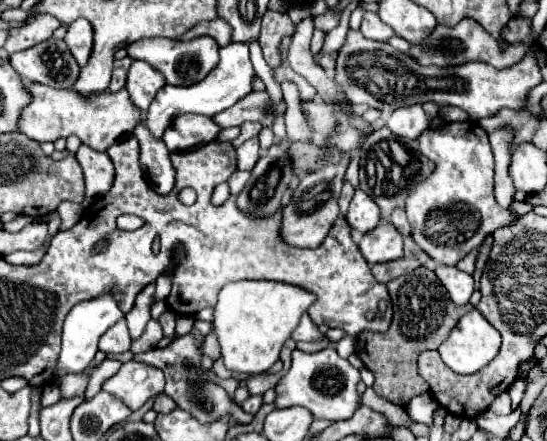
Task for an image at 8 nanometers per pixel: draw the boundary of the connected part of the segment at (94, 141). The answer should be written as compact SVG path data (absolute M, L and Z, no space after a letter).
M30 84L28 88L32 94L32 104L24 108L18 128L36 142L56 142L58 138L76 134L82 144L98 152L106 152L112 144L124 136L130 136L134 128L144 120L144 112L134 106L126 88L116 94L104 92L102 96L94 96L94 100L82 100L82 96L78 96L74 90L56 90L42 84Z

